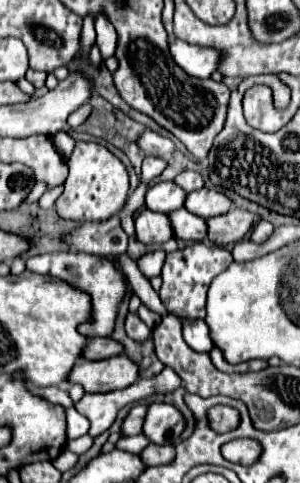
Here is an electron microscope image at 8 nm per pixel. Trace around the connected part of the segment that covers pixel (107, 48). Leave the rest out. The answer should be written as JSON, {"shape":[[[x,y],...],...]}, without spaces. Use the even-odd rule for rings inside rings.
{"shape":[[[97,18],[95,19],[95,31],[96,31],[96,43],[101,50],[101,56],[103,58],[109,58],[113,56],[115,52],[115,44],[117,44],[117,32],[115,28],[107,22],[107,18]]]}

